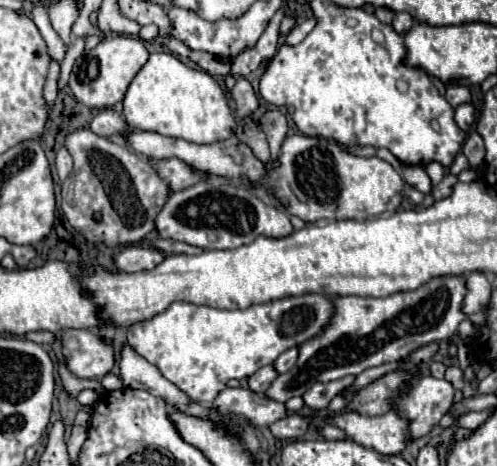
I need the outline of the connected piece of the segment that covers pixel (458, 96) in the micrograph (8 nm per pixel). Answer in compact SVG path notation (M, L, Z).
M451 83L451 85L447 87L447 95L445 95L445 97L447 97L447 101L449 101L453 107L471 101L471 93L469 93L469 89L463 87L463 85L457 85L457 83Z

